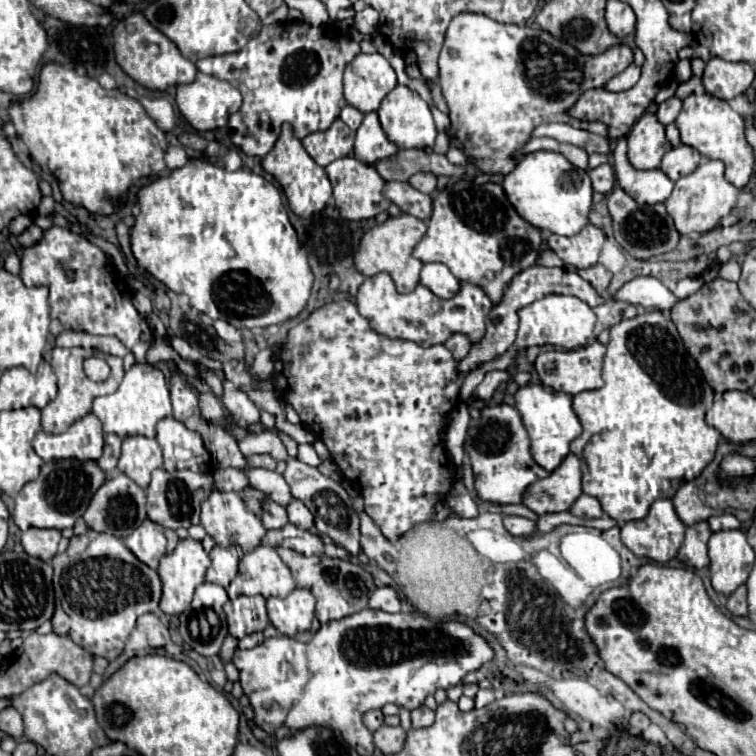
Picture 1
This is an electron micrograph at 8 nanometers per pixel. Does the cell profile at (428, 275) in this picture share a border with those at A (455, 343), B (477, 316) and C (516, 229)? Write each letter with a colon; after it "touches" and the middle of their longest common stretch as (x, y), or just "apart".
A: apart
B: touches (437, 295)
C: touches (445, 266)

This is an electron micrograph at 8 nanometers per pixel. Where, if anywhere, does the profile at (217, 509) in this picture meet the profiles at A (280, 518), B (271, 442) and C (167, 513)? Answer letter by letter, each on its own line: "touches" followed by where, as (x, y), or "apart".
A: touches (262, 522)
B: apart
C: touches (201, 503)

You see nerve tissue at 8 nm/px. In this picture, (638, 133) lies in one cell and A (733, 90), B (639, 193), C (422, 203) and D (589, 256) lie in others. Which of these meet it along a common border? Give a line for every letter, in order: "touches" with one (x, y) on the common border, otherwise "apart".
A: apart
B: touches (631, 164)
C: apart
D: apart

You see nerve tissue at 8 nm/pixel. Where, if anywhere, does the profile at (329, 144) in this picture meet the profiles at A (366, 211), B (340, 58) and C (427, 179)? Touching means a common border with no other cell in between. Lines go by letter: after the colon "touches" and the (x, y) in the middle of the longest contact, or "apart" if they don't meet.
A: touches (338, 158)
B: touches (320, 130)
C: apart

